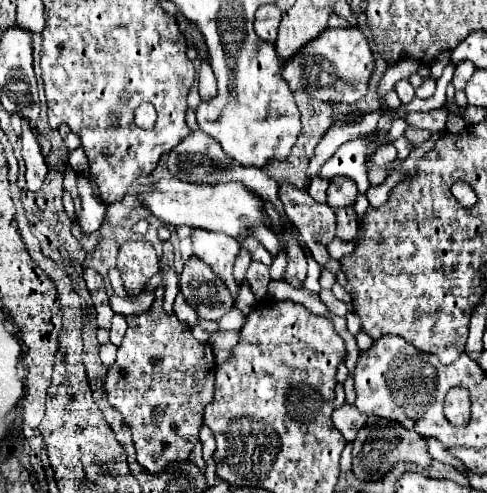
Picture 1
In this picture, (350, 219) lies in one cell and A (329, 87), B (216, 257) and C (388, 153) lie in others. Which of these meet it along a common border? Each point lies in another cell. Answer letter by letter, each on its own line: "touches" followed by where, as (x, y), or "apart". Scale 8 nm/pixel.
A: apart
B: apart
C: apart

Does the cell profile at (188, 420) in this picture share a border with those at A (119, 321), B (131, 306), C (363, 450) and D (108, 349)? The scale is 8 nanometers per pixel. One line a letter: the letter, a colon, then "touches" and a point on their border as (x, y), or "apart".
A: touches (125, 331)
B: touches (141, 312)
C: apart
D: touches (115, 358)

